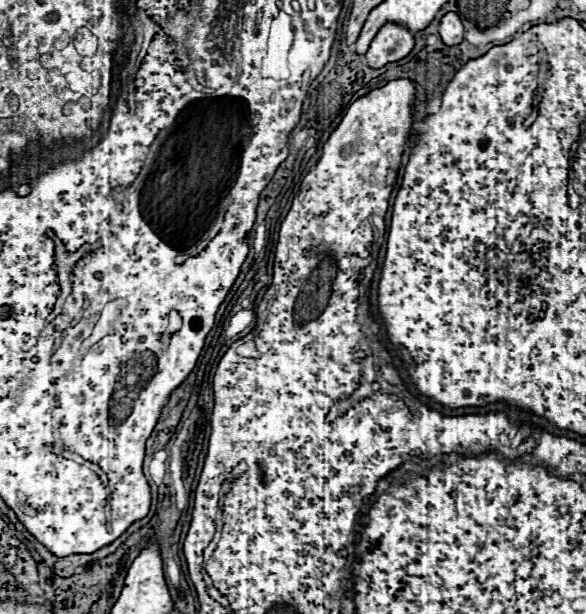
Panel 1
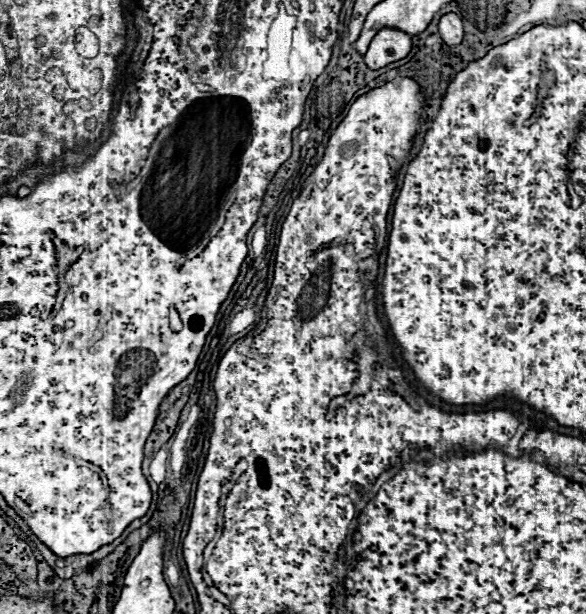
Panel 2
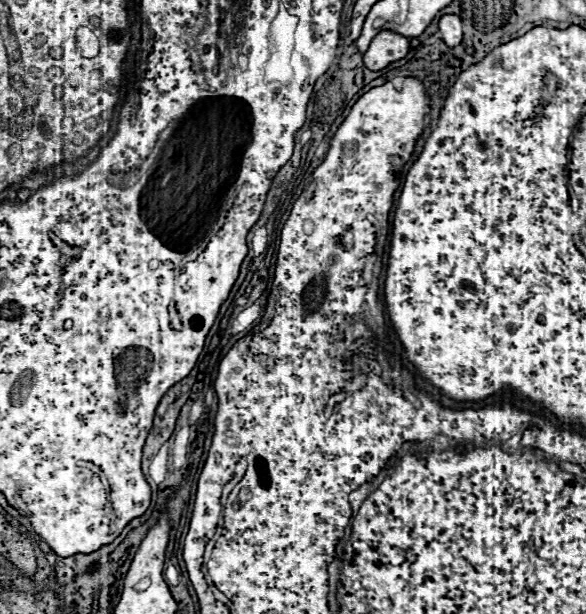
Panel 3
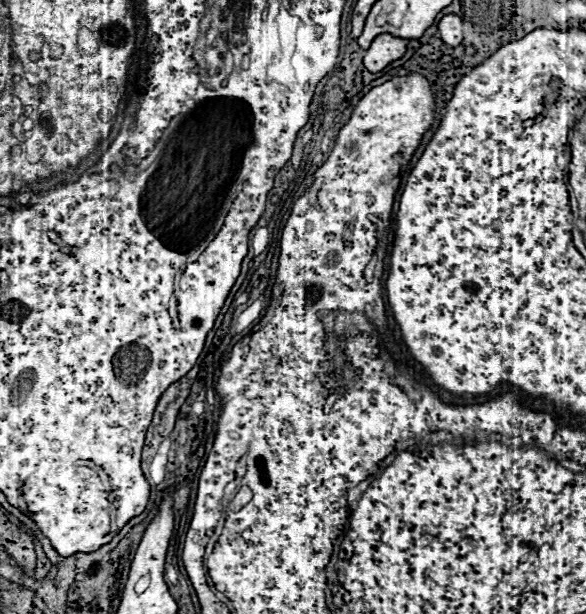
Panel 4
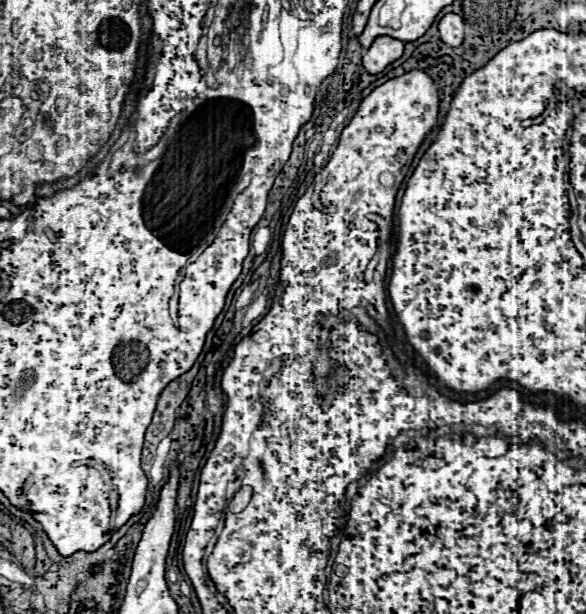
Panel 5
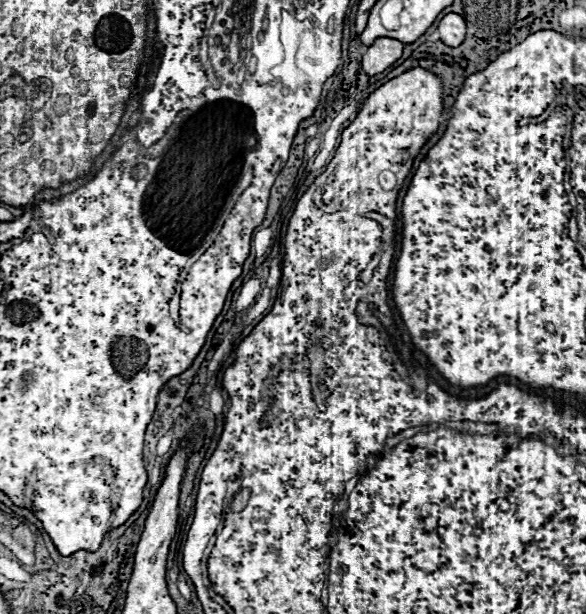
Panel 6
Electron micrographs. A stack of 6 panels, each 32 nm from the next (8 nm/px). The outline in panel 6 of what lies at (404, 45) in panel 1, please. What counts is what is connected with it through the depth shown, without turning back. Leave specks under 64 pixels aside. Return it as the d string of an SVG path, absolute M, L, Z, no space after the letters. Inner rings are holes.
M378 38L362 58L362 68L368 76L376 76L384 72L390 64L394 64L402 56L404 44L394 38Z

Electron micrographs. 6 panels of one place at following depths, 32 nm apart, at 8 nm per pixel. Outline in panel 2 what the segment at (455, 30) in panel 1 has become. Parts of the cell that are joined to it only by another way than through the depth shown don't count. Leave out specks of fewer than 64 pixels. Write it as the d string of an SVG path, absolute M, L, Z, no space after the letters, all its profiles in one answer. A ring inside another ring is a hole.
M444 14L440 18L440 36L448 46L458 46L462 42L462 20L456 14Z

